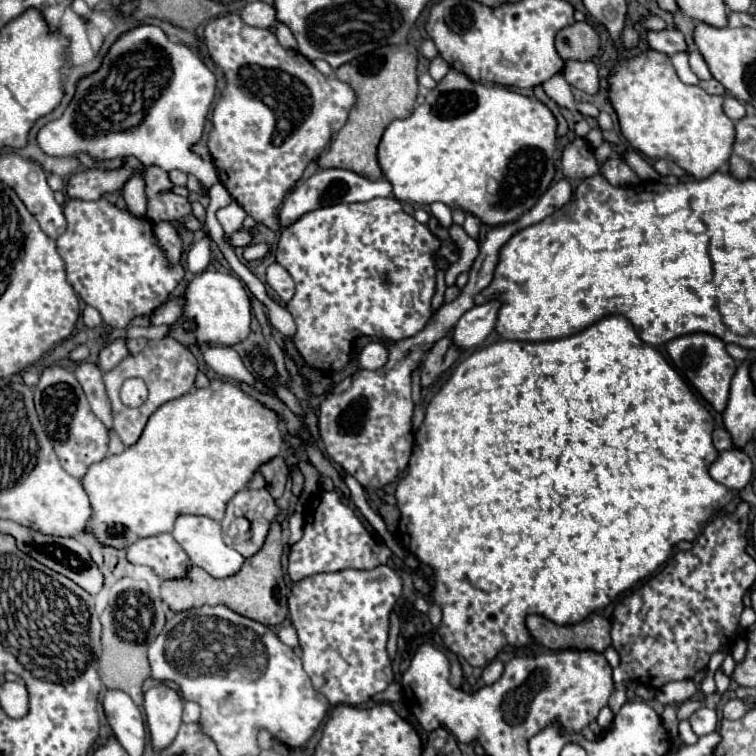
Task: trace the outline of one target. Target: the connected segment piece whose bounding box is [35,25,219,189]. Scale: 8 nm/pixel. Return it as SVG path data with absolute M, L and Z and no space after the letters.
M137 25L137 27L133 27L133 29L129 29L129 31L125 31L111 47L109 47L109 51L105 53L105 57L103 57L103 61L101 61L101 67L97 69L97 71L93 71L93 73L89 73L89 75L85 75L85 77L81 77L79 81L77 81L77 85L75 85L75 97L71 99L71 103L67 105L67 109L63 111L63 115L59 117L59 119L55 119L55 121L49 121L49 123L45 123L41 129L39 129L39 133L37 133L37 145L47 153L47 155L53 155L53 157L71 157L71 155L77 155L77 153L87 153L91 159L95 159L95 161L107 161L107 159L123 159L123 157L129 157L129 155L133 155L133 157L137 157L143 165L157 165L157 167L161 167L161 169L165 169L165 171L173 171L173 169L181 169L181 171L185 171L185 173L191 173L191 175L195 175L197 179L199 179L199 183L205 187L205 189L211 189L219 179L217 179L217 169L215 169L215 165L213 163L205 163L195 151L193 151L193 145L197 145L199 141L201 141L201 137L203 137L203 129L205 129L205 121L207 121L207 115L209 115L209 109L211 109L211 105L213 105L213 99L215 99L215 89L217 89L217 77L215 77L215 73L203 63L203 59L199 57L199 53L195 53L193 49L189 49L187 45L183 45L183 43L173 43L167 35L165 35L165 31L161 29L161 27L157 27L157 25Z

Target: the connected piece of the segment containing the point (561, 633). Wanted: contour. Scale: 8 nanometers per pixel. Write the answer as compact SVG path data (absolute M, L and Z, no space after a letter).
M541 615L527 617L529 633L551 651L595 651L603 653L611 645L611 623L603 615L589 615L579 625L555 625Z

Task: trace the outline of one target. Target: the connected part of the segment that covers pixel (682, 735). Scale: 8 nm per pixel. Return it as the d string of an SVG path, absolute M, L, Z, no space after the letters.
M683 719L683 721L679 723L679 735L677 735L677 741L683 741L685 745L695 745L695 743L699 741L699 737L693 733L693 729L691 729L691 725L687 719Z

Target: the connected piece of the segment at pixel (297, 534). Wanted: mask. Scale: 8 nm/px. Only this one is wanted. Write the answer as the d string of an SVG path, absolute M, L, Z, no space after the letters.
M293 513L291 515L291 519L289 519L289 531L291 531L289 545L301 539L301 535L303 535L303 517L301 517L301 513Z

